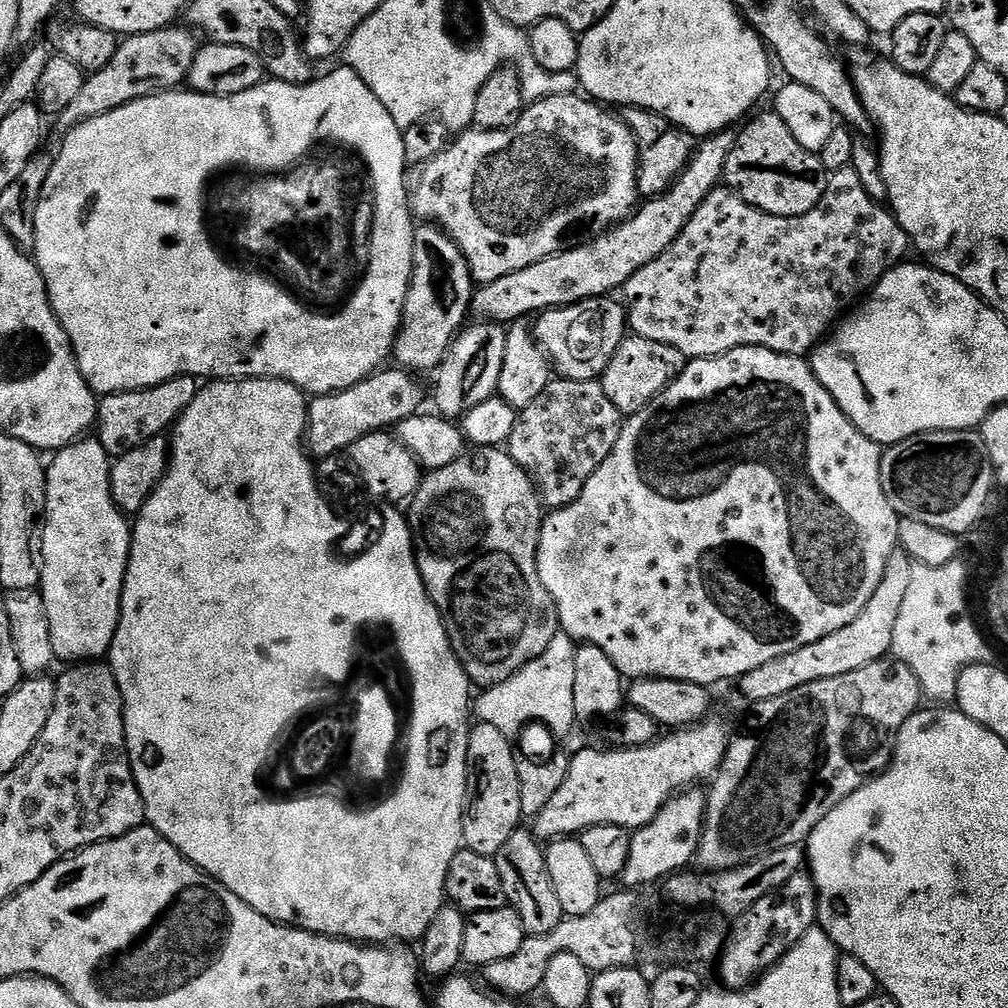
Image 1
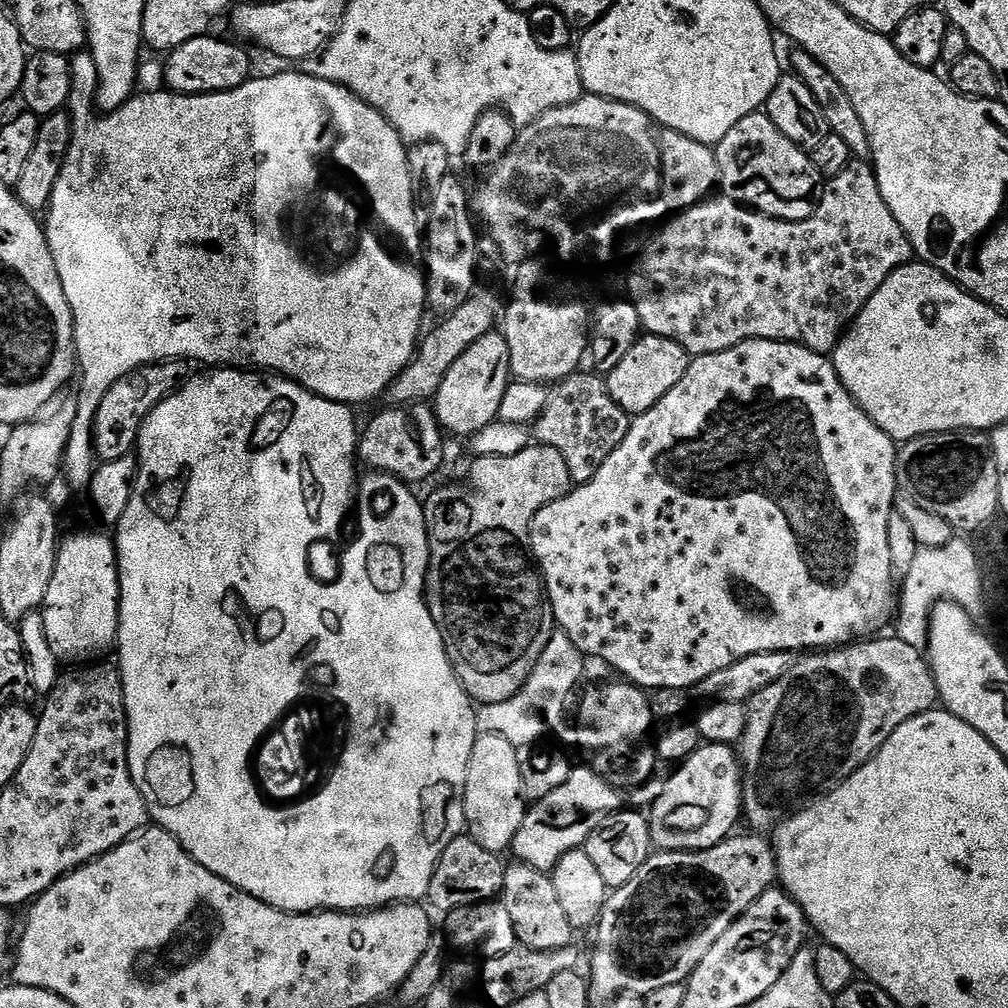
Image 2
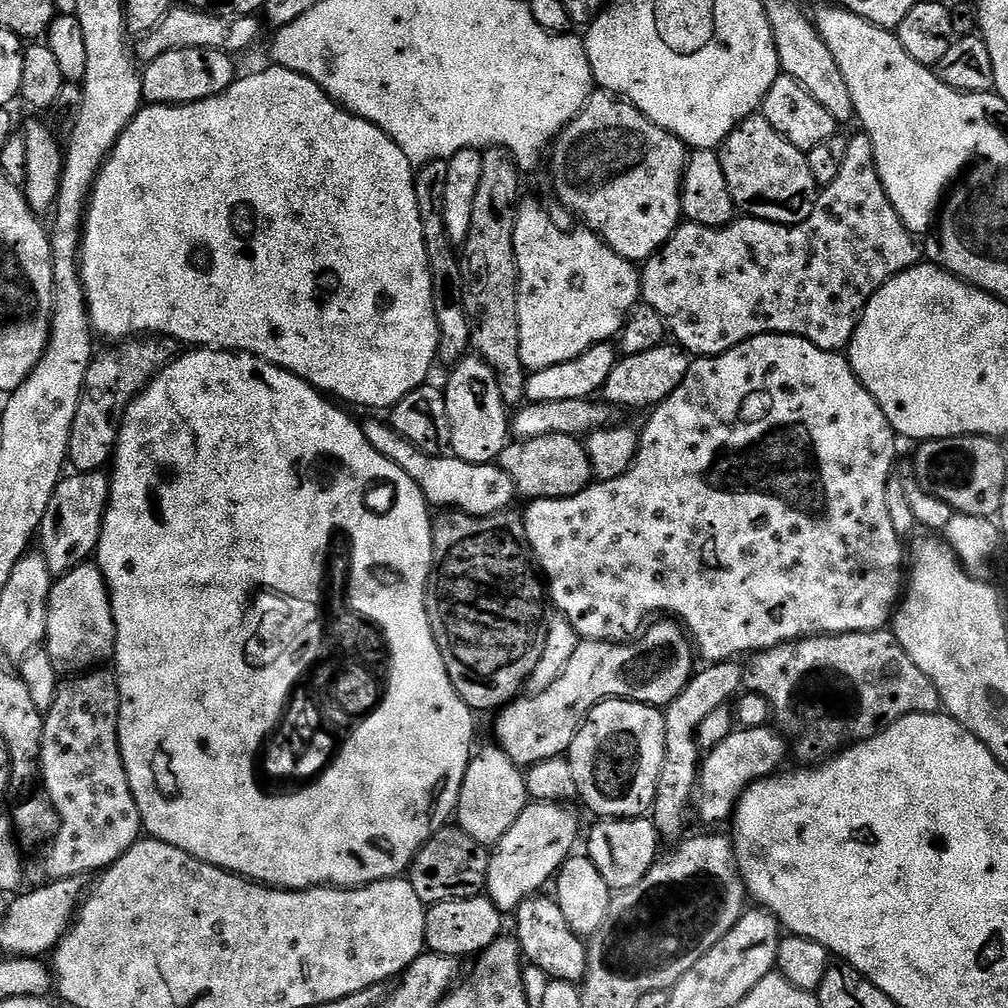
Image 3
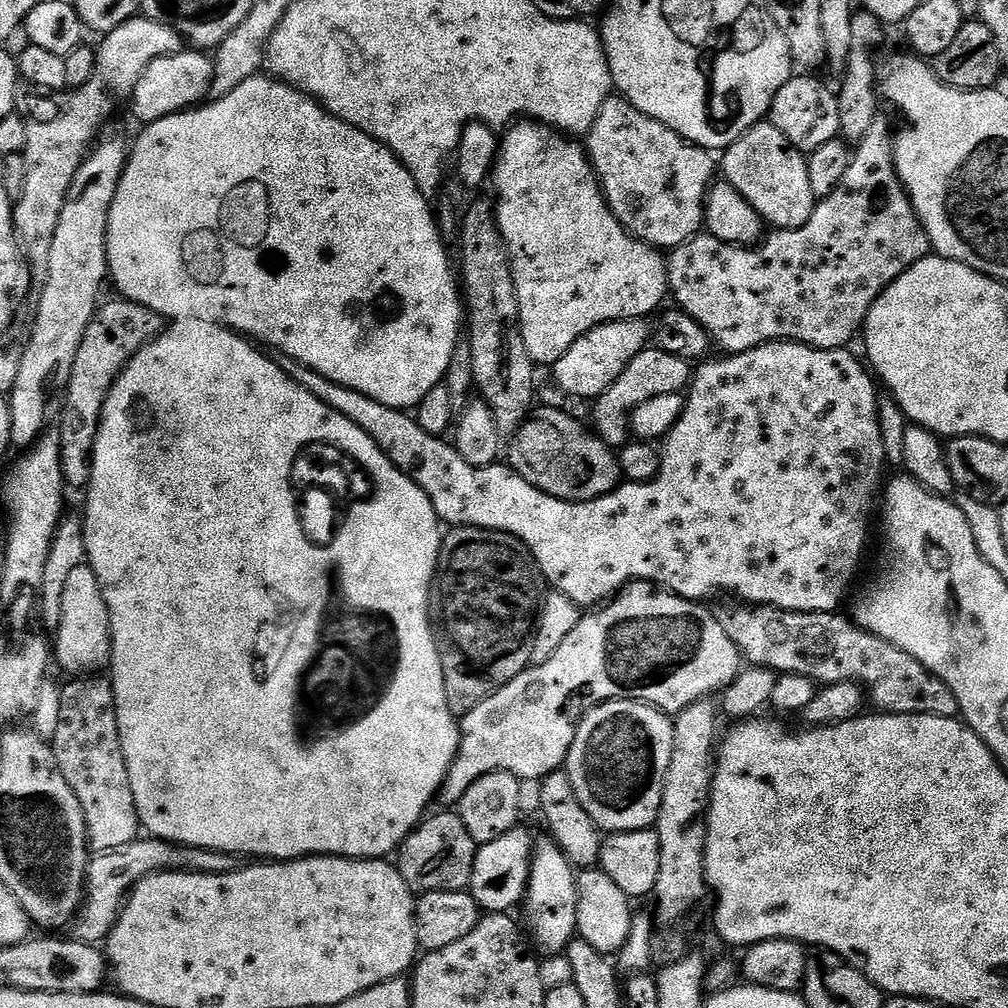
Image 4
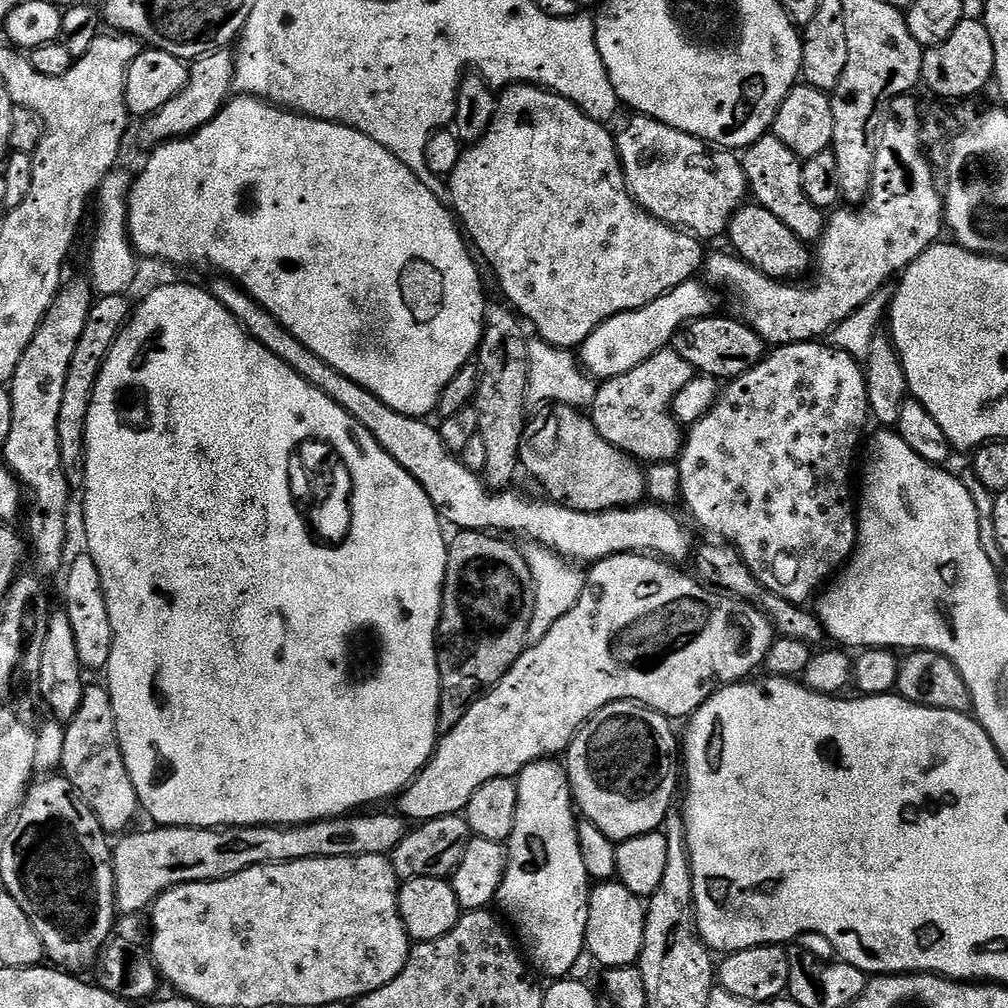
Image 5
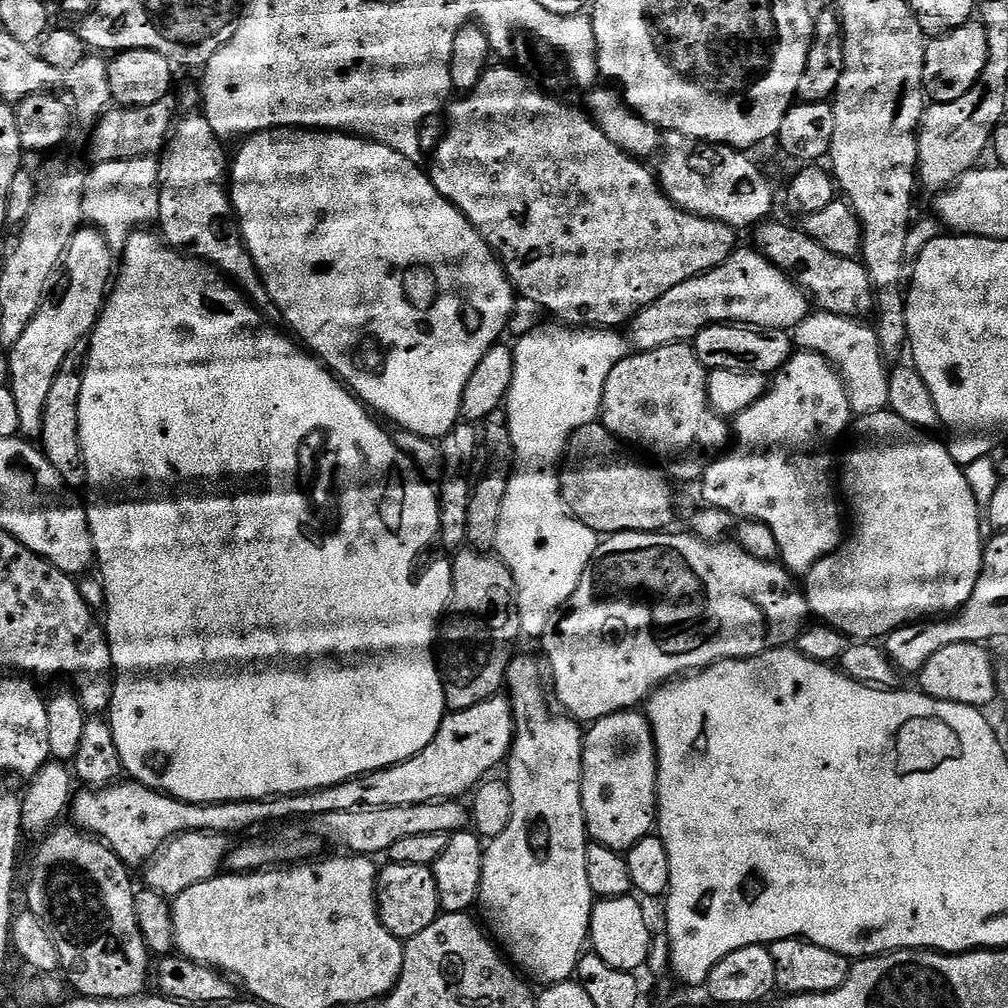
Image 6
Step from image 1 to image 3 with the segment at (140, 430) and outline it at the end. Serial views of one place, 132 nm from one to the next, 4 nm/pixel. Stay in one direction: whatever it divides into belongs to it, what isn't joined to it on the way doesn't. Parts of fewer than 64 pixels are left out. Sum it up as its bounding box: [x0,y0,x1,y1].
[67,334,181,472]

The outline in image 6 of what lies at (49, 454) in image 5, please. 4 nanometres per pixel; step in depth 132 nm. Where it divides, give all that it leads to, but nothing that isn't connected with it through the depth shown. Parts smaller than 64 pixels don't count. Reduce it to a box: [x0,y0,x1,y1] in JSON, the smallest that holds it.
[8,226,114,437]

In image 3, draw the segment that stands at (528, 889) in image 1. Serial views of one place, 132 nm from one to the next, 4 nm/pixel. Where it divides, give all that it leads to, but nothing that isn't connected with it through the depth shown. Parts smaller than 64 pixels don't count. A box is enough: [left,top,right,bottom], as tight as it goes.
[514,894,589,985]

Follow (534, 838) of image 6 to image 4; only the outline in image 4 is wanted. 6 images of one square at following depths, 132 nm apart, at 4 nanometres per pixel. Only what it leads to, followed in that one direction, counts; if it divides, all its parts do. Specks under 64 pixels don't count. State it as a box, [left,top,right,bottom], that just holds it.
[522,838,578,954]

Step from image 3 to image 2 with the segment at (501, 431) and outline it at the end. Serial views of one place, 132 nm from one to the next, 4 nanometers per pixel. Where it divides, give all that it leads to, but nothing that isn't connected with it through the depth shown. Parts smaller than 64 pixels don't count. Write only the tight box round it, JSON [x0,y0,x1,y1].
[432,333,510,438]

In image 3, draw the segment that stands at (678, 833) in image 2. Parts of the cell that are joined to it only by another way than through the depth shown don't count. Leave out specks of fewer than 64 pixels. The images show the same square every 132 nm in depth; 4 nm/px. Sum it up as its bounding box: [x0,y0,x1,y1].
[694,726,790,824]

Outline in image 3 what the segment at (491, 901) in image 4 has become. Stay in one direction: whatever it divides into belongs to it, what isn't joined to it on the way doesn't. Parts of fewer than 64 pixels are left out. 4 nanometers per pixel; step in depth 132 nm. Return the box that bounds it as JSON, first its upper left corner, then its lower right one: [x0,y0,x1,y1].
[486,802,582,914]

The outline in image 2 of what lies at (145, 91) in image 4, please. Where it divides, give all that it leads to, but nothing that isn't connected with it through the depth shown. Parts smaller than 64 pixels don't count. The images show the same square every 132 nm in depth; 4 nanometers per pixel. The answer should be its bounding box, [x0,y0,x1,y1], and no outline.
[164,35,253,96]

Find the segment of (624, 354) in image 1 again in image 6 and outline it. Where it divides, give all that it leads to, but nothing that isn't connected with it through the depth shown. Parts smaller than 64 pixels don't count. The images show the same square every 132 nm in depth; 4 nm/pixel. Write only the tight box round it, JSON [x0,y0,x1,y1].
[600,342,730,481]

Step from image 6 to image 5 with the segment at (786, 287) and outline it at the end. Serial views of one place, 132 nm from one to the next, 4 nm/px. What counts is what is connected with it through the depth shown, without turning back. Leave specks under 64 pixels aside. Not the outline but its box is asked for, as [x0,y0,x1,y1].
[578,278,717,382]

